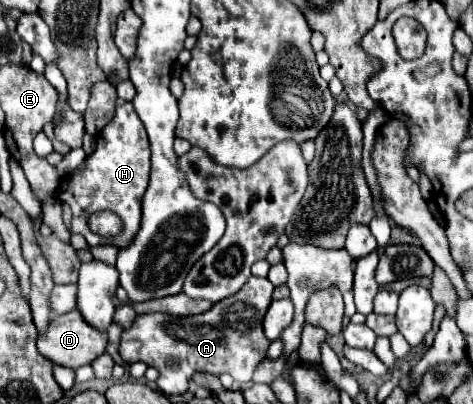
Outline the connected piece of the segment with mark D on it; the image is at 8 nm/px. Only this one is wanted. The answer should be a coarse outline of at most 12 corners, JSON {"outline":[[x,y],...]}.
{"outline":[[77,309],[37,337],[51,363],[77,369],[105,353],[107,335]]}

